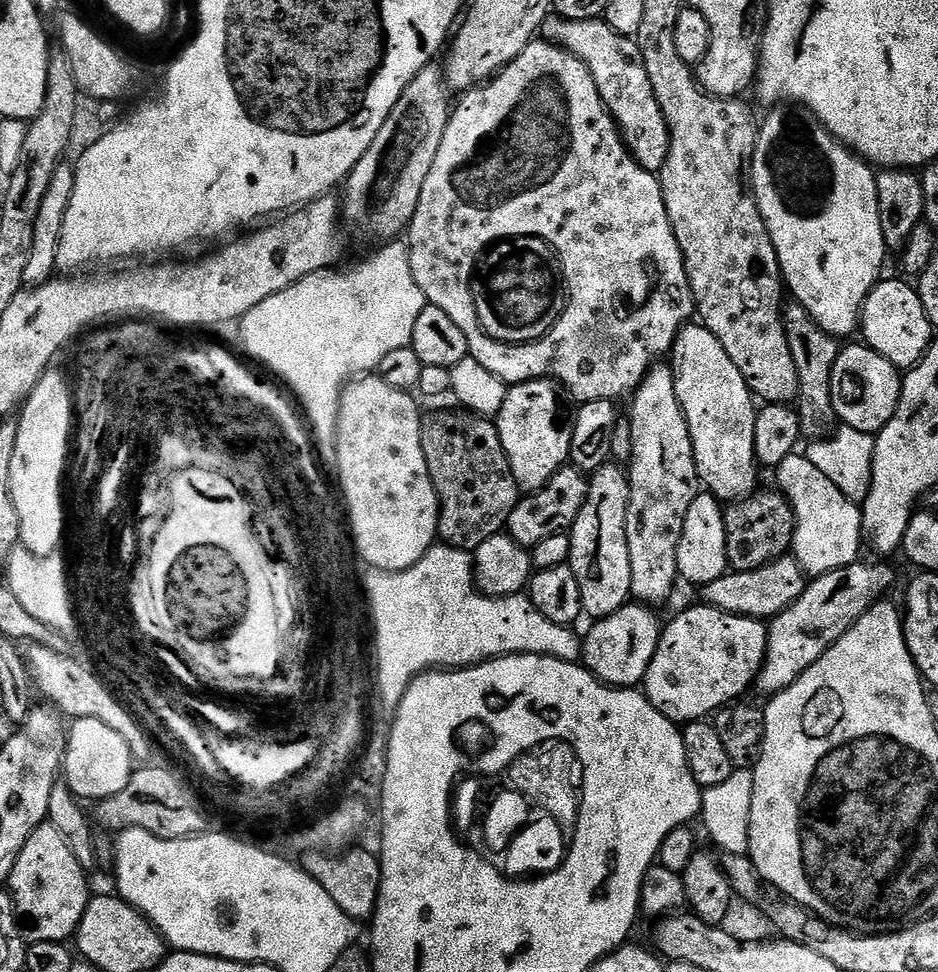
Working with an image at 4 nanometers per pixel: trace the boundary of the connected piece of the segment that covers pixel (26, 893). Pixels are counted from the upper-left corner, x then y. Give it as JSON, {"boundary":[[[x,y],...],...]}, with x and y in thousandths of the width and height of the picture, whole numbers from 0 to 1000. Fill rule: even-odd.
{"boundary":[[[48,846],[32,858],[23,879],[19,879],[19,887],[15,887],[15,895],[11,899],[6,910],[7,917],[13,923],[13,930],[17,934],[17,944],[21,948],[22,956],[26,960],[26,966],[30,971],[39,971],[41,969],[62,969],[67,971],[76,968],[81,962],[83,953],[87,949],[87,940],[92,940],[92,932],[96,925],[94,918],[95,898],[79,883],[75,870],[58,854],[58,850]]]}

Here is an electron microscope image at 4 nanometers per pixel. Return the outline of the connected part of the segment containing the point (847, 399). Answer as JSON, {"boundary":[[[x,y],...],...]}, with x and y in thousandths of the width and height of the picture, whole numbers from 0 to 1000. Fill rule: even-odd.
{"boundary":[[[920,352],[897,357],[889,372],[889,385],[885,389],[885,405],[889,414],[891,431],[901,440],[937,447],[953,430],[959,413],[961,380],[940,368]]]}

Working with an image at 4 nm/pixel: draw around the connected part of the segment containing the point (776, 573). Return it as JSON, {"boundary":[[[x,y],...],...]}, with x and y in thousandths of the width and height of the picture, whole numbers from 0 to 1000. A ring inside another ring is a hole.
{"boundary":[[[837,570],[828,576],[817,578],[817,582],[808,582],[808,586],[794,588],[773,588],[770,595],[761,595],[761,599],[749,602],[749,620],[757,626],[764,626],[774,632],[784,634],[799,634],[801,638],[822,639],[834,628],[856,611],[859,604],[859,592],[855,582],[846,572]]]}

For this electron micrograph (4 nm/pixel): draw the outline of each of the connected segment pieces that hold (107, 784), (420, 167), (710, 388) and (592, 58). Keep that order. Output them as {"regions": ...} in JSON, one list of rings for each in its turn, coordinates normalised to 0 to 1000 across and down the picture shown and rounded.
{"regions":[[[[104,739],[77,741],[71,754],[72,765],[68,770],[66,798],[72,812],[90,825],[112,823],[128,816],[134,805],[139,805],[143,793],[143,776],[139,767],[134,767],[134,759],[117,751],[113,743],[104,743]]],[[[464,65],[453,68],[429,93],[429,101],[416,113],[416,121],[407,126],[403,142],[394,146],[394,154],[372,179],[366,190],[365,226],[384,243],[401,249],[418,249],[432,238],[441,224],[446,204],[450,204],[450,187],[463,171],[467,150],[471,150],[471,138],[475,138],[480,118],[480,92],[472,73]]],[[[745,331],[726,337],[716,354],[714,378],[719,385],[719,401],[736,438],[736,455],[740,459],[740,475],[746,498],[769,516],[792,514],[807,505],[804,438],[807,413],[797,400],[791,381],[778,372],[778,364]]],[[[585,15],[580,22],[578,30],[579,40],[585,45],[593,45],[596,49],[602,49],[608,56],[612,56],[629,72],[633,80],[633,88],[642,101],[642,105],[648,110],[649,117],[657,123],[657,131],[661,133],[661,139],[665,142],[665,149],[674,157],[674,162],[684,171],[684,175],[703,179],[710,163],[714,158],[714,134],[706,113],[701,109],[701,101],[697,101],[697,88],[693,88],[693,79],[689,76],[689,64],[684,64],[684,56],[677,40],[672,37],[659,35],[645,21],[602,21],[600,16]]]]}

